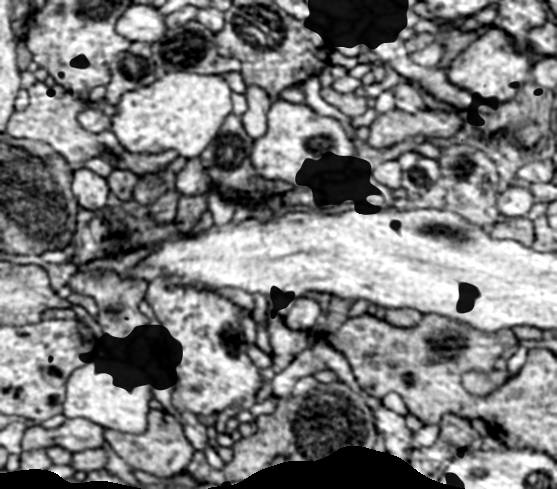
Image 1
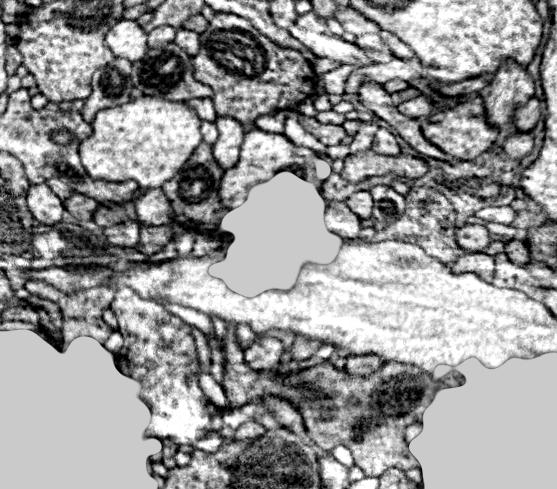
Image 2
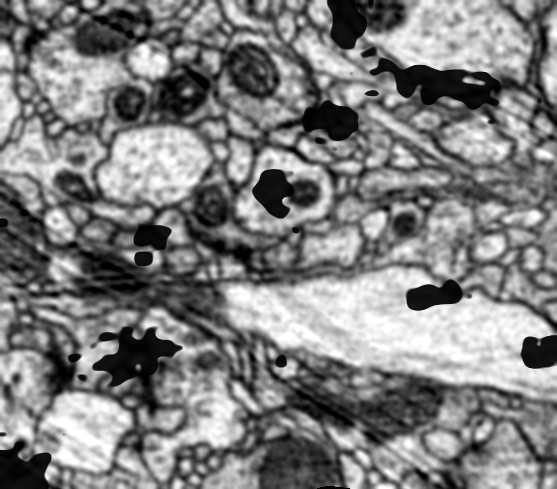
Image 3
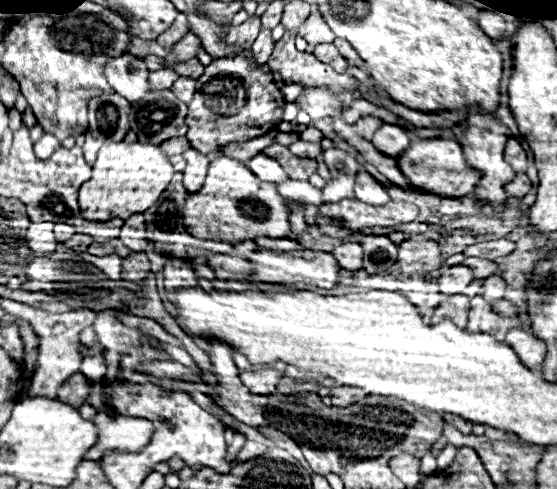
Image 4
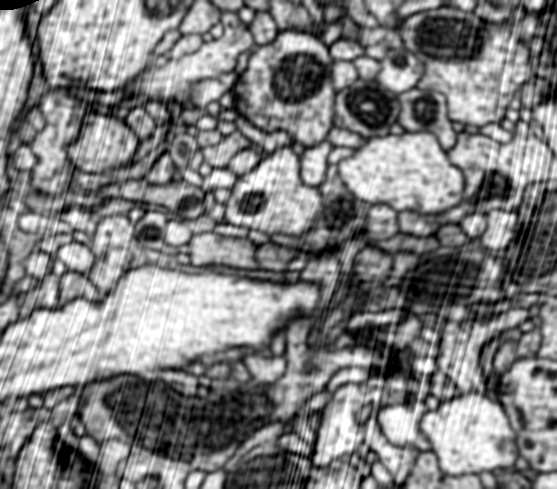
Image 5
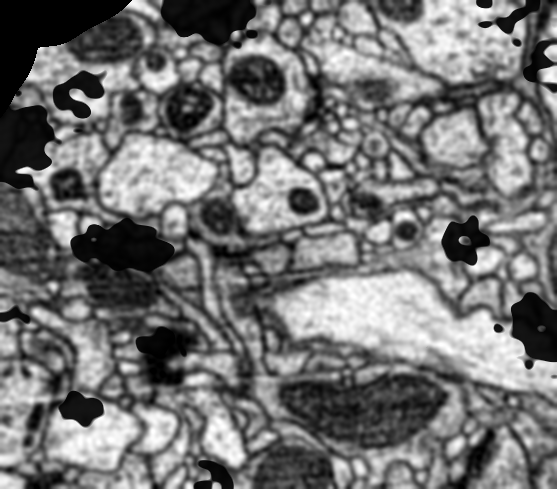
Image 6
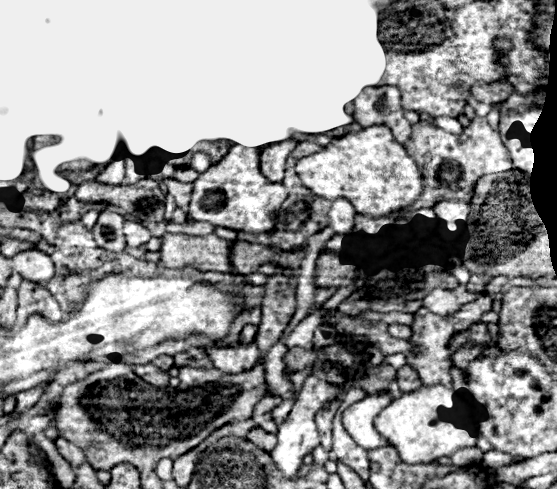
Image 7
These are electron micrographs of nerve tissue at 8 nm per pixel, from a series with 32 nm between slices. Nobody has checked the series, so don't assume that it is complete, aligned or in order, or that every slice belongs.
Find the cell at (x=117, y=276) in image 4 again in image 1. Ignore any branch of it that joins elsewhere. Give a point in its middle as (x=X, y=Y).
(x=166, y=208)

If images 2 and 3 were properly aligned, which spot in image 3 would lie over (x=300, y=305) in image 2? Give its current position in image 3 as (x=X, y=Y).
(x=307, y=331)

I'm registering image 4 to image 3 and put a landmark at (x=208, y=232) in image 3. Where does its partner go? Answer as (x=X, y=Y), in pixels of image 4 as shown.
(x=160, y=237)

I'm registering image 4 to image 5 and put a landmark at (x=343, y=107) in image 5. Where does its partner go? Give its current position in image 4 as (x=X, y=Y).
(x=179, y=119)

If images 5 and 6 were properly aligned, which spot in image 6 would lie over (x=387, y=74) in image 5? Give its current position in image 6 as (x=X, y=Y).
(x=167, y=75)

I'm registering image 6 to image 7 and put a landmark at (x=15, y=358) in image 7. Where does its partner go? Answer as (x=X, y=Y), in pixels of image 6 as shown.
(x=504, y=354)

